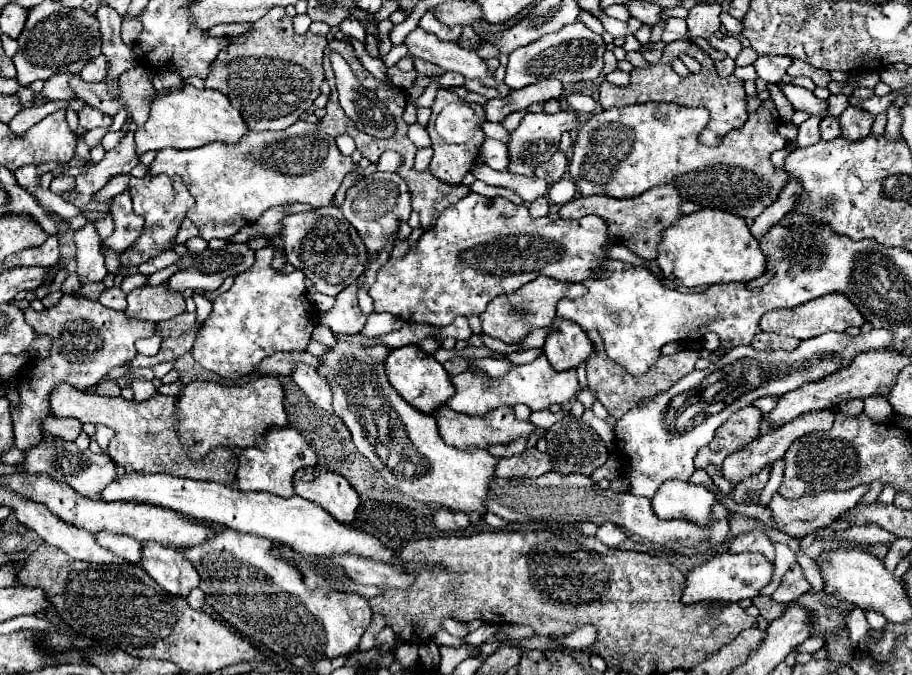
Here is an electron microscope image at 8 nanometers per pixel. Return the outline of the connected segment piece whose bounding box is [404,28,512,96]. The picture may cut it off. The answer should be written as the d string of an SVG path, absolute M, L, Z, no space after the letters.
M422 28L412 30L404 38L404 44L408 46L410 54L414 54L416 58L438 64L440 68L450 70L450 72L460 72L460 74L464 74L466 80L478 78L486 86L498 88L500 96L512 92L504 82L494 80L494 74L488 72L486 62L474 50L464 50L454 42L444 42L444 40L436 38L434 34L422 30Z

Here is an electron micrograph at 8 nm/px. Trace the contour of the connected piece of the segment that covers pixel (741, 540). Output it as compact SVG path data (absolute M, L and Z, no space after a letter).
M748 530L740 536L736 536L730 542L730 552L760 552L768 558L768 562L774 562L774 544L768 540L768 536L762 530Z

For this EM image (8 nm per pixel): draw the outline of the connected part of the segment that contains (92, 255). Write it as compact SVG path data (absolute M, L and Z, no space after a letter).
M88 222L84 228L80 228L74 234L74 242L76 242L76 262L88 266L88 282L102 282L108 272L100 248L100 236L94 224Z

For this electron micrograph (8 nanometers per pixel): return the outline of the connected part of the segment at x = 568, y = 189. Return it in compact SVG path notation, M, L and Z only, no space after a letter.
M562 178L558 182L554 182L550 186L550 192L548 192L548 200L554 202L554 204L562 204L562 202L568 202L576 196L576 184L568 178Z

